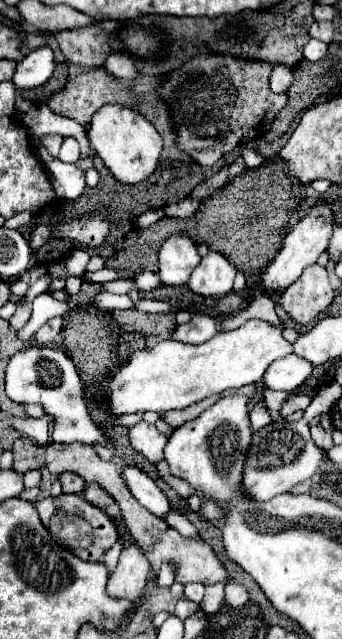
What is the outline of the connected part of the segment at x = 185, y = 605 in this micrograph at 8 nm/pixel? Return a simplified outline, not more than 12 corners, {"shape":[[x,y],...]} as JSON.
{"shape":[[190,599],[178,601],[174,615],[186,619],[198,609]]}

